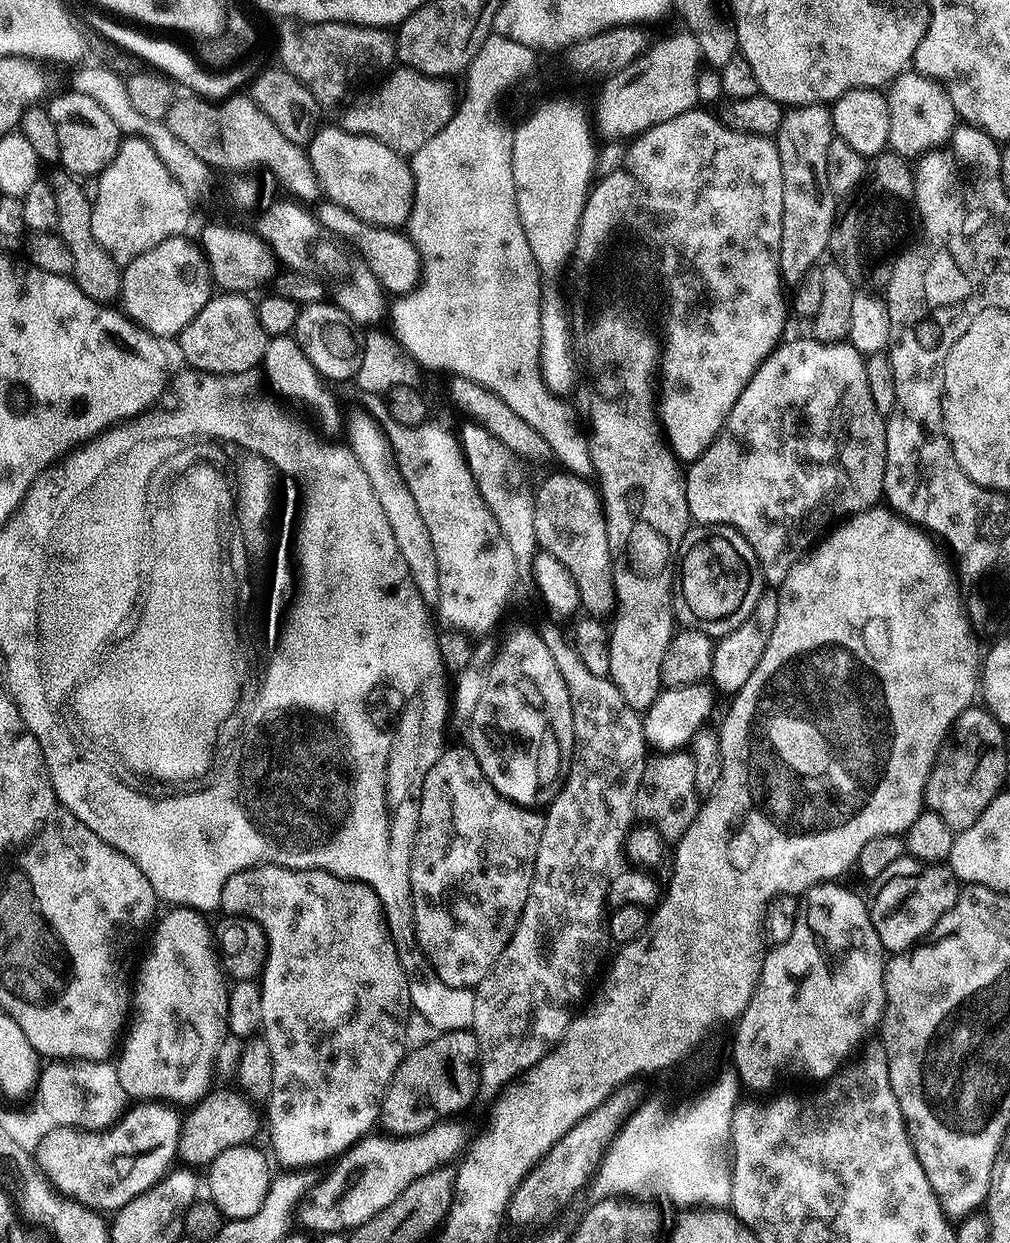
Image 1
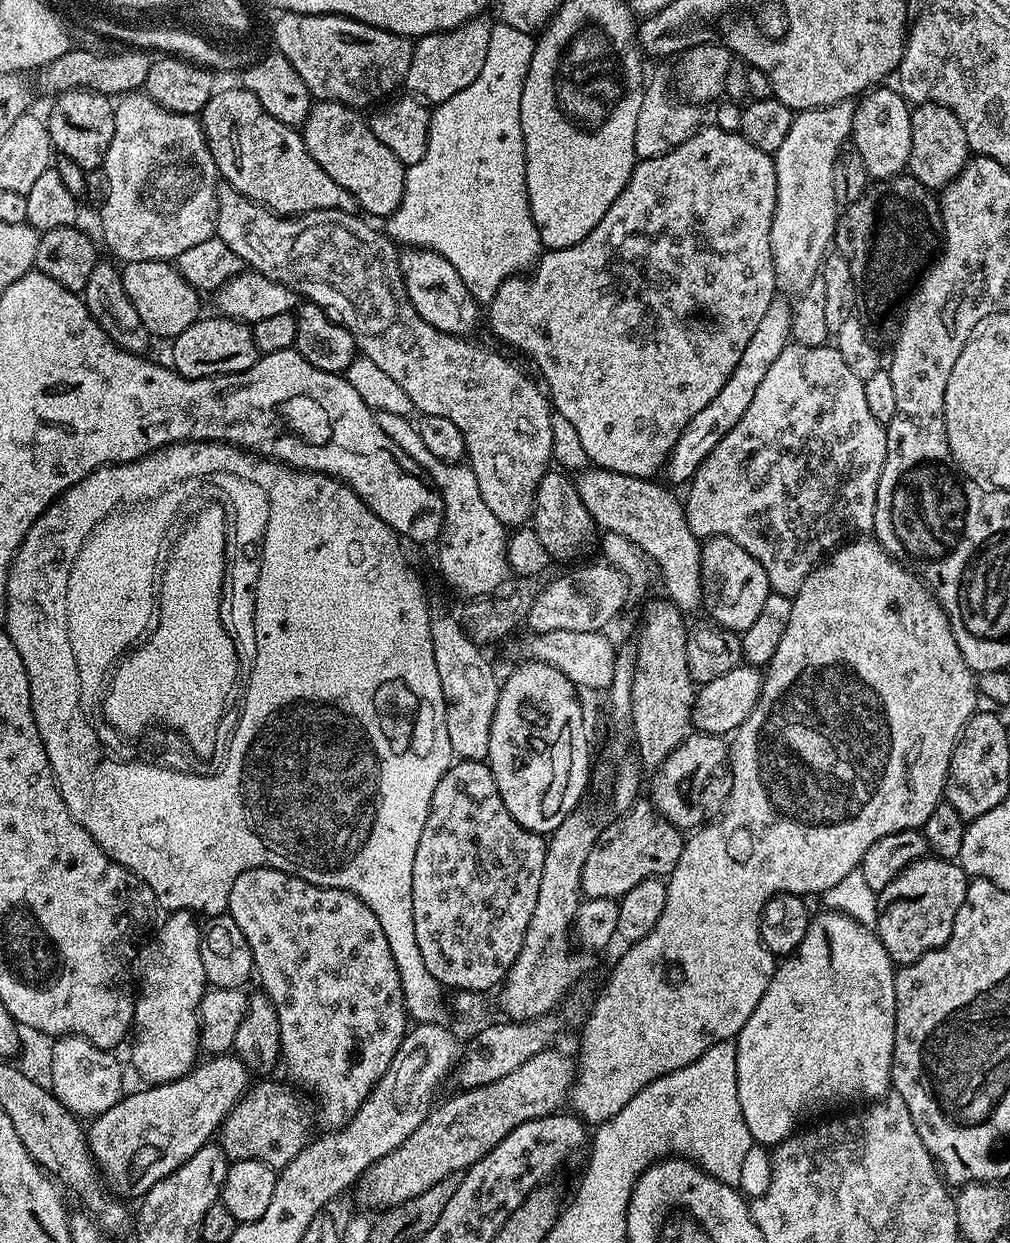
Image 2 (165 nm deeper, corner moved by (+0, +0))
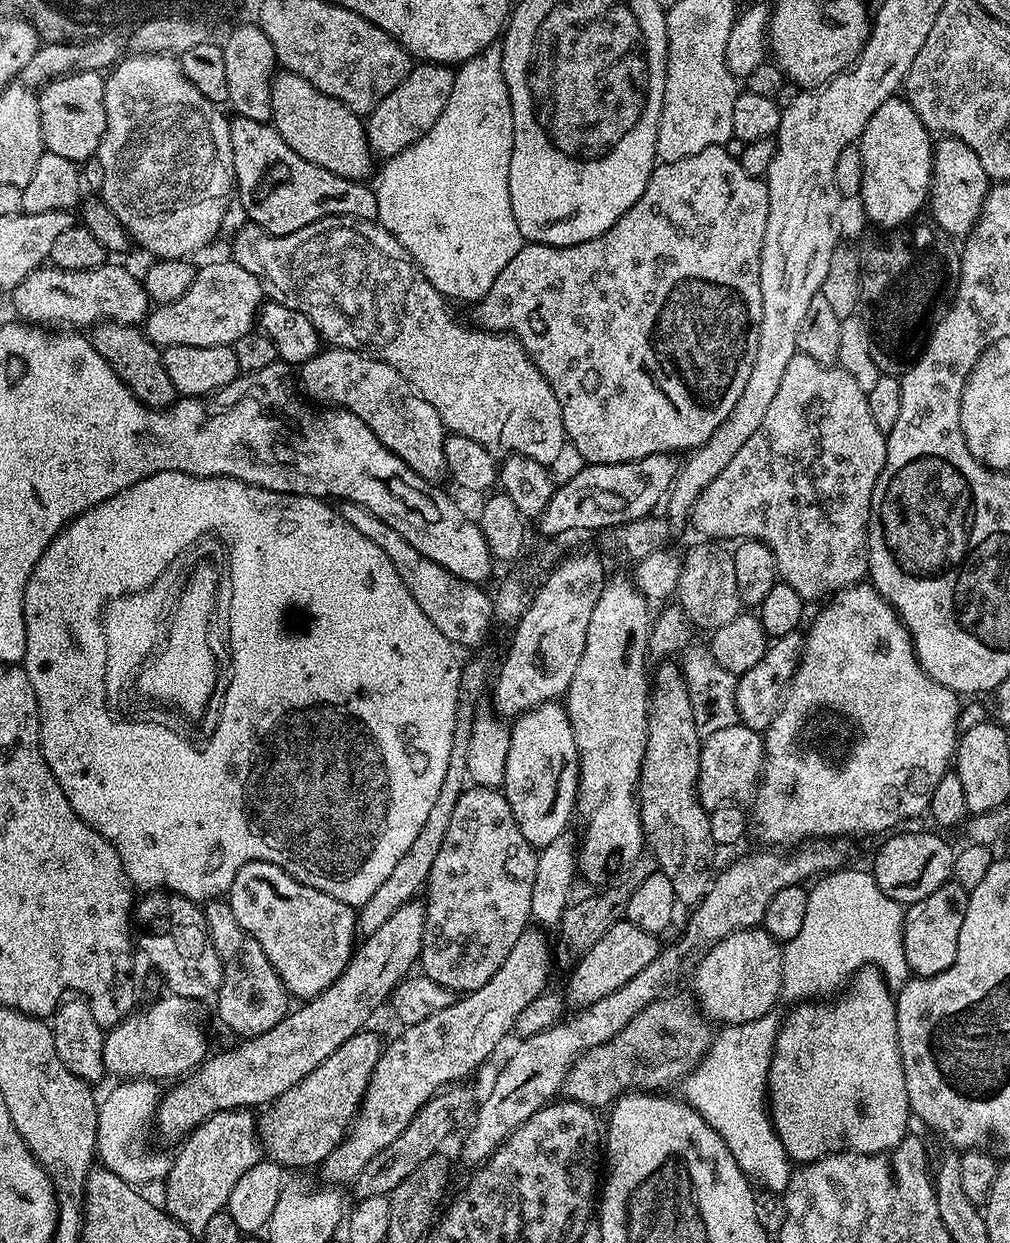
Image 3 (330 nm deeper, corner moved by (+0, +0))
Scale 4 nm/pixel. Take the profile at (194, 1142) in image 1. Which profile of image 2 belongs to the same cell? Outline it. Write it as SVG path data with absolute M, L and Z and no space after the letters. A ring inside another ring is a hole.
M264 1078L256 1083L251 1085L250 1090L220 1123L218 1147L229 1161L257 1160L279 1170L285 1168L310 1142L308 1108L287 1083L275 1084L272 1078Z

